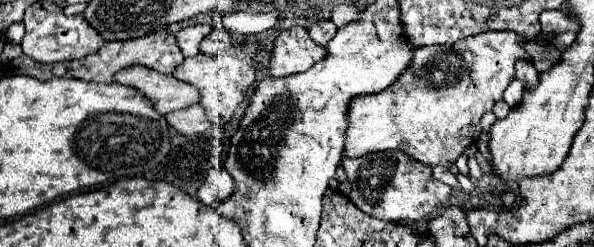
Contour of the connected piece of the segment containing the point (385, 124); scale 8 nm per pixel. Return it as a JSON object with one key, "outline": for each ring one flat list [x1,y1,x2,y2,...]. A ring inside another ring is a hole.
{"outline":[[481,33,477,37,461,39,453,45,415,49,409,67,393,85,389,85,389,89,373,95,357,95,353,101,349,101,349,125,345,131,343,157,355,159,375,151,401,149,415,161,429,167,449,167,449,163,453,163,469,145,477,141,481,133,481,115,491,111,493,105,503,99,503,91,515,77,515,63,529,59,521,47,523,43,525,39,517,33]]}

